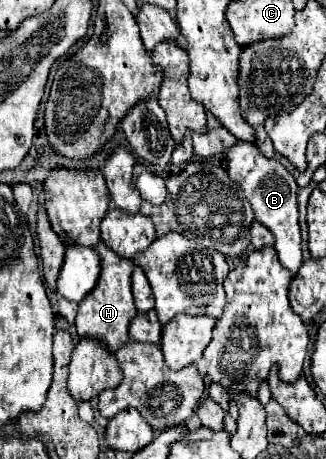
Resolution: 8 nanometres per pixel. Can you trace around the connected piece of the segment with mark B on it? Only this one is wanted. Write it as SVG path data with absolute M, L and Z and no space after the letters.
M238 141L234 147L228 149L226 161L228 161L228 175L230 175L230 179L240 185L240 189L246 195L246 199L252 203L256 219L274 233L274 237L276 237L274 249L278 251L280 263L292 275L296 275L300 265L302 265L302 251L300 251L298 207L296 207L298 185L294 183L294 177L286 171L286 167L282 163L278 163L276 159L264 157L256 149L256 145L244 143L244 141Z

